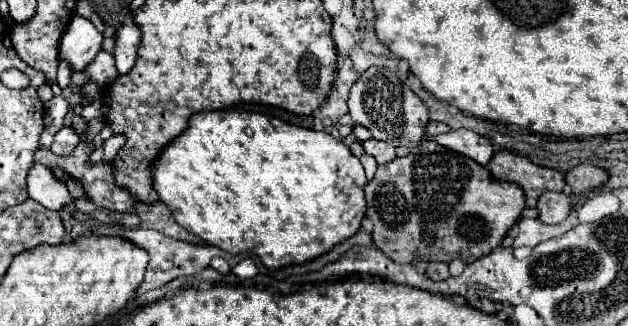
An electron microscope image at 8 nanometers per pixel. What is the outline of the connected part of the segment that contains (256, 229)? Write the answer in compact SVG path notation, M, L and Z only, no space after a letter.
M260 112L192 114L186 132L166 144L152 162L152 186L182 228L228 254L254 250L270 270L308 262L358 232L366 212L364 184L364 168L342 140Z

